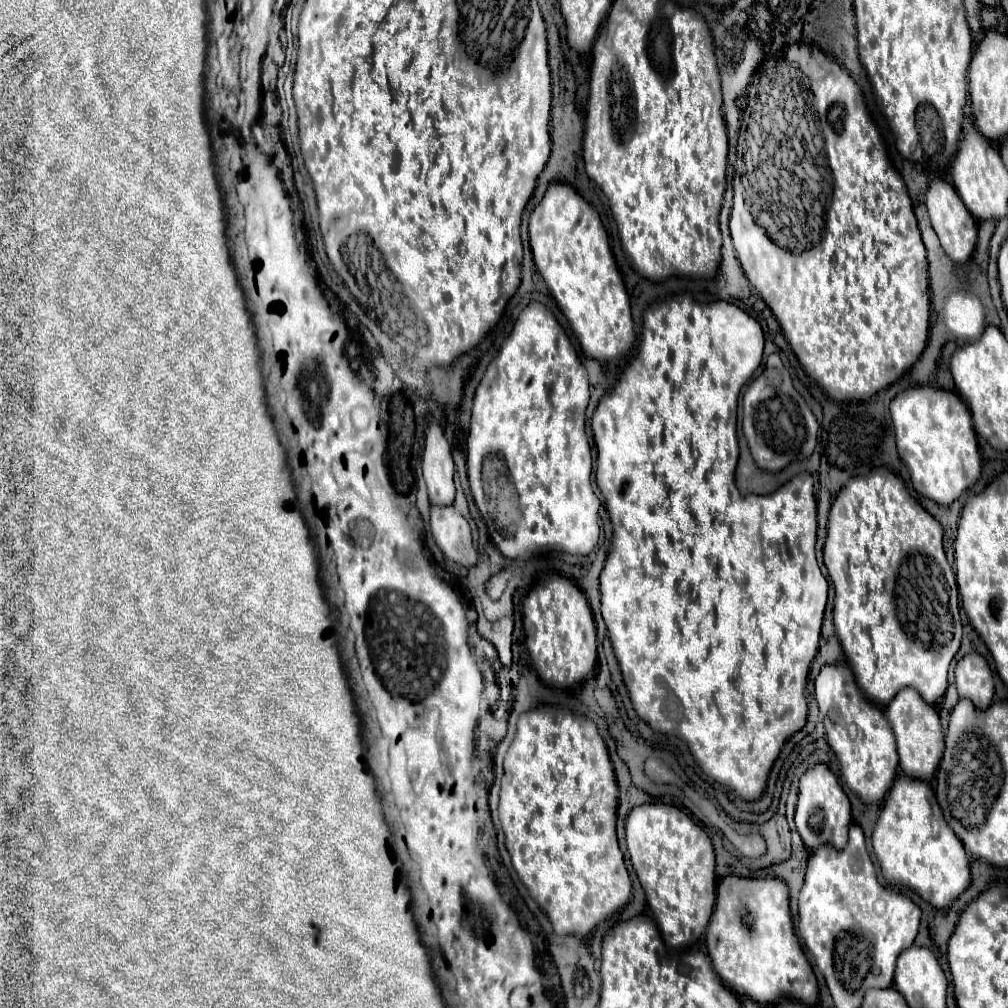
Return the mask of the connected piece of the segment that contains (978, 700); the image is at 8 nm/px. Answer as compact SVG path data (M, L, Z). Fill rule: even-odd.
M968 653L956 665L956 691L960 699L968 699L974 707L984 709L994 699L992 671L986 659L978 653Z

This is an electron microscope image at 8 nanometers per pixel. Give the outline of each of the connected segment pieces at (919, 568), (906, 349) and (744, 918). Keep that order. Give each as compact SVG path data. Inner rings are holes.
M878 467L868 475L850 479L834 499L824 543L824 565L836 591L836 635L864 695L872 703L886 705L900 689L912 687L926 703L936 705L948 687L948 667L962 639L958 585L946 561L940 523L908 493L898 475Z
M792 45L784 53L764 59L752 77L752 99L748 99L744 109L742 131L738 133L738 161L734 173L734 205L730 213L730 233L734 247L738 251L740 265L750 281L750 285L760 293L764 303L774 313L780 329L796 353L802 369L812 377L822 391L836 401L860 401L870 399L880 389L888 387L892 381L902 377L922 355L928 339L930 327L930 293L928 293L928 263L926 249L916 225L912 211L912 201L908 197L906 185L900 173L890 165L882 139L876 125L868 117L864 97L856 81L830 57L818 49L806 45ZM800 99L816 99L816 111Z
M730 875L718 885L716 907L706 929L706 949L720 979L738 995L748 995L748 999L756 999L760 1005L768 1005L778 997L788 997L806 1003L806 1007L814 1007L818 999L818 983L794 935L788 887L778 879L744 879Z

